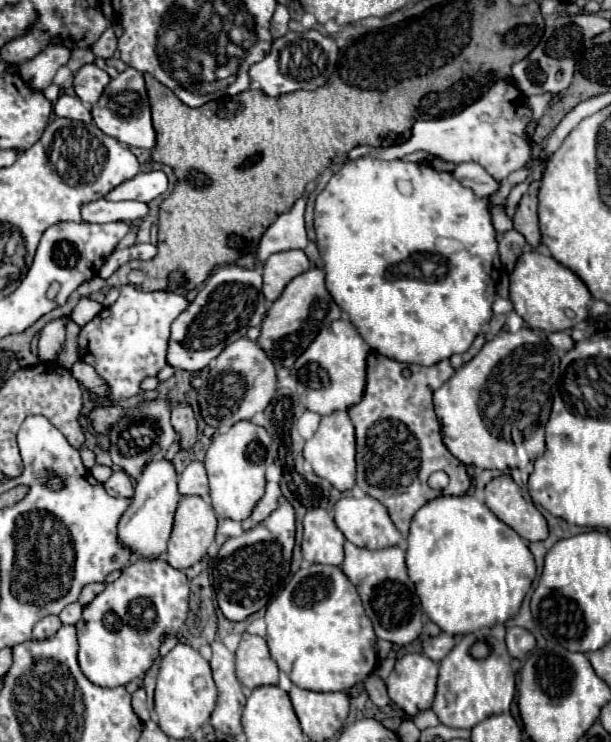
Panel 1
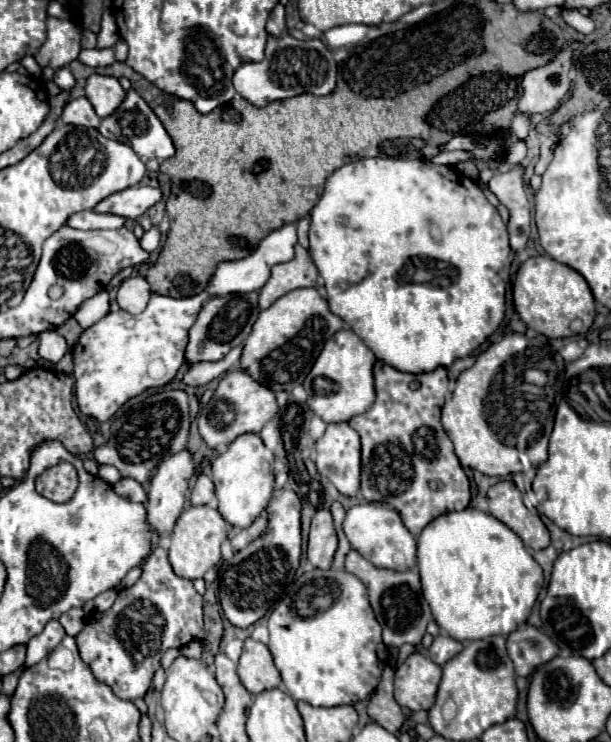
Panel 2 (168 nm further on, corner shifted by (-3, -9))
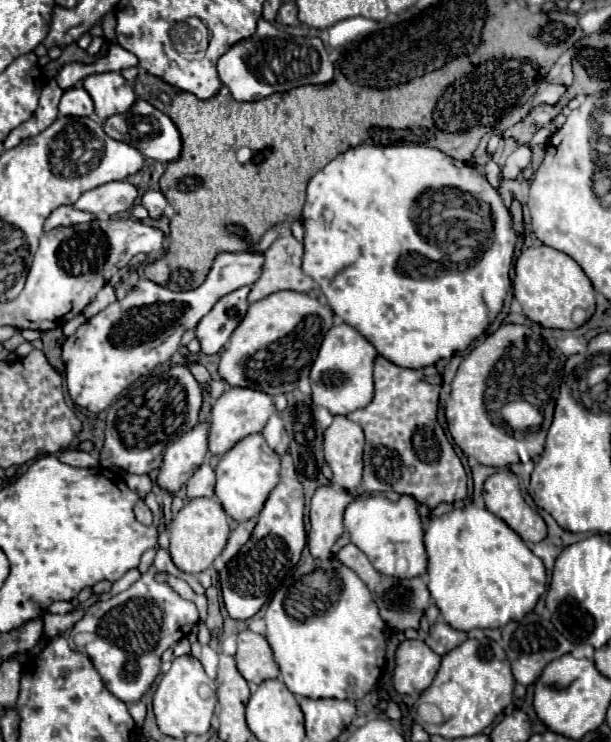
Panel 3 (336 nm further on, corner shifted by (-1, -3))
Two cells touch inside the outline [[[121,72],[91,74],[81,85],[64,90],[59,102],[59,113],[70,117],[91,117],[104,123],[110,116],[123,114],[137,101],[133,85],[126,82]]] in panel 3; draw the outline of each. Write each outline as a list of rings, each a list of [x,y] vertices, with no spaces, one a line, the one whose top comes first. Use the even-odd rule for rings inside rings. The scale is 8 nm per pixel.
[[[121,72],[91,74],[82,81],[94,104],[94,118],[104,123],[110,116],[123,114],[137,101],[133,85],[126,82]]]
[[[82,85],[64,90],[59,102],[59,113],[70,117],[94,118],[94,104]]]

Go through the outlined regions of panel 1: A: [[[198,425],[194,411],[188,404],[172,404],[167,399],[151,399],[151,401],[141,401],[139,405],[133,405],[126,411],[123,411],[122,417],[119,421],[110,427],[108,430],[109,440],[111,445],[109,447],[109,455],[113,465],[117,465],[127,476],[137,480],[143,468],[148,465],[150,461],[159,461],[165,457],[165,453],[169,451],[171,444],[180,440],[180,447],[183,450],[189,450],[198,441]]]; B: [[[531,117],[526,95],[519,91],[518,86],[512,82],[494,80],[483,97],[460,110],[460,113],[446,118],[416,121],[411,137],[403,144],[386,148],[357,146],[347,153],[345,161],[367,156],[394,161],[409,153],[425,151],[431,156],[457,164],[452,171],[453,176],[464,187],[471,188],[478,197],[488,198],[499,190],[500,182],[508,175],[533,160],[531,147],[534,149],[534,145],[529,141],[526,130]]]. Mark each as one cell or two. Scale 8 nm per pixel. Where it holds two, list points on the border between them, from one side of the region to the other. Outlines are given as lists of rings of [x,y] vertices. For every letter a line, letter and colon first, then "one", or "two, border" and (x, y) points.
A: two, border (172, 404), (170, 422), (179, 438)
B: two, border (457, 164), (472, 160), (480, 164), (499, 182)

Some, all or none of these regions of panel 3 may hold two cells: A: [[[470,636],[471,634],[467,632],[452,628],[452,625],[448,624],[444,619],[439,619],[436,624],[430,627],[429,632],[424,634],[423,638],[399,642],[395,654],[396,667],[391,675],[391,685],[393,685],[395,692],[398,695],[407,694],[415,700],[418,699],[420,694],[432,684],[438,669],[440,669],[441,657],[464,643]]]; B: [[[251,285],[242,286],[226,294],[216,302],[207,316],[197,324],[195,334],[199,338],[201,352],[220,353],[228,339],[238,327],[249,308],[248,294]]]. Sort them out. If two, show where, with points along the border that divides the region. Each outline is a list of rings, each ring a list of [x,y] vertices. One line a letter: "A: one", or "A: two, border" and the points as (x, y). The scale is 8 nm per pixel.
A: two, border (423, 638), (422, 640), (440, 657)
B: one

